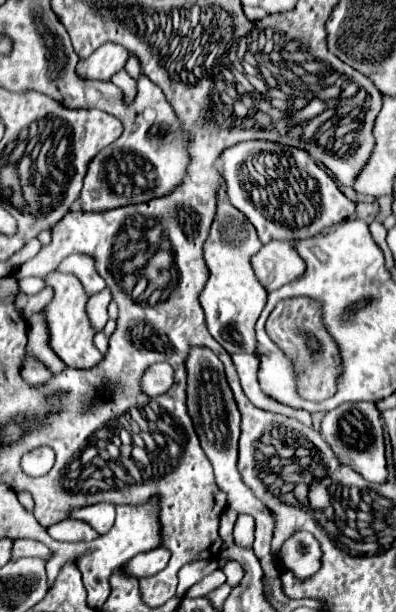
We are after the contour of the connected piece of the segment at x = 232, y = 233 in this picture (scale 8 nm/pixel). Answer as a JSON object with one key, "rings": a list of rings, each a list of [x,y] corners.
{"rings":[[[220,188],[218,192],[218,212],[212,224],[212,232],[204,244],[204,258],[210,268],[210,278],[200,294],[200,304],[206,312],[208,330],[212,336],[230,350],[230,354],[256,352],[256,334],[254,324],[266,304],[268,292],[254,276],[250,256],[262,248],[258,240],[256,228],[248,222],[248,218],[228,202],[226,190]]]}

